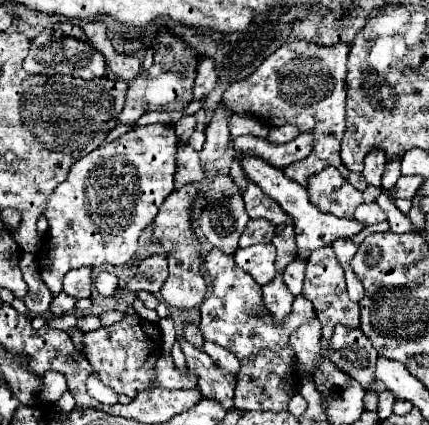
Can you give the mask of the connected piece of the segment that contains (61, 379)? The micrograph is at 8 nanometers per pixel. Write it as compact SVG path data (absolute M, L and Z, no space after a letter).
M47 371L45 377L43 377L45 385L43 385L43 397L47 401L55 401L59 399L65 391L67 391L67 379L63 373L57 373L57 371Z

